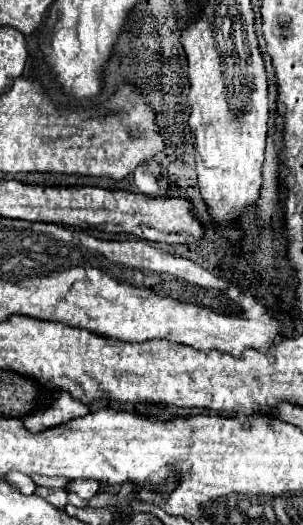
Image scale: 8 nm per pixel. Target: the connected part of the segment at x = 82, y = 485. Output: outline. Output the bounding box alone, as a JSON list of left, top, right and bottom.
[68,479,100,499]

